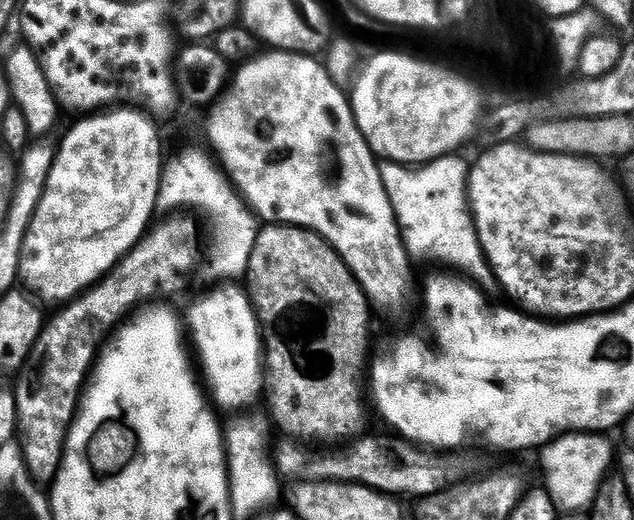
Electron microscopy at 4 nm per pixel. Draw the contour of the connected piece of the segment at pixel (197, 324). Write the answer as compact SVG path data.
M222 286L218 292L204 296L192 308L192 328L196 331L196 340L200 343L200 360L204 363L204 372L208 375L207 387L212 387L211 395L224 408L236 408L239 404L248 404L262 392L265 373L262 371L262 341L260 323L256 321L256 310L248 299L243 287Z

